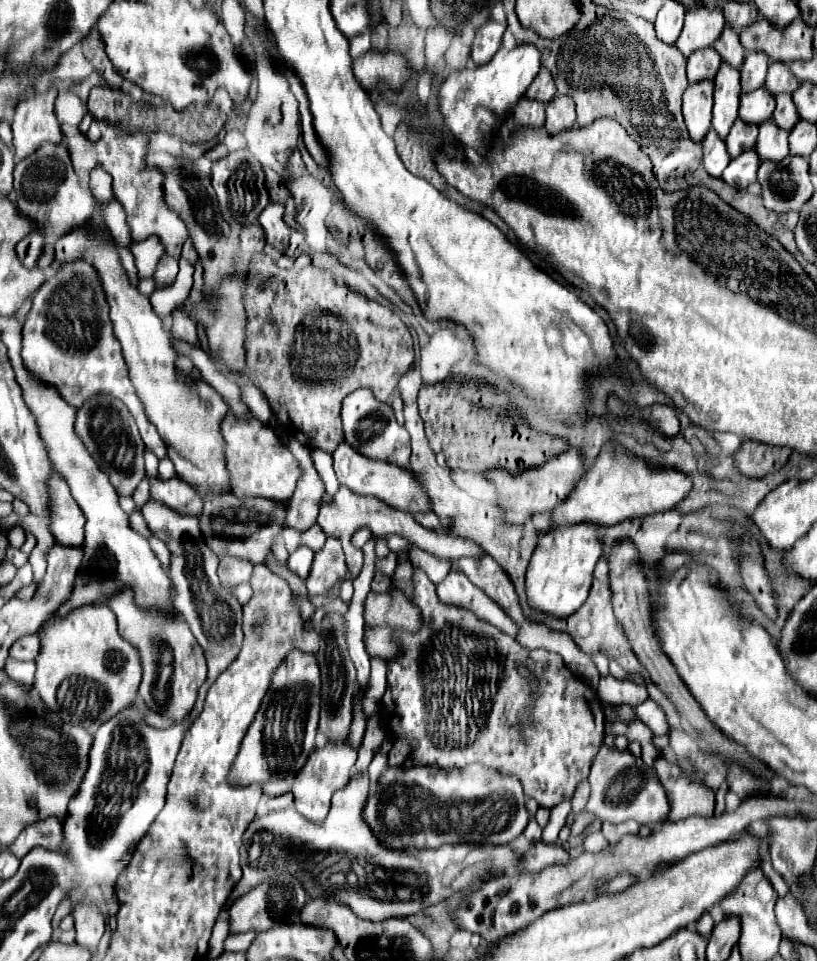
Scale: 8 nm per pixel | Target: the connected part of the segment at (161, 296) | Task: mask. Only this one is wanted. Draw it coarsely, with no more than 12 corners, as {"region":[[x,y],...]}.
{"region":[[180,259],[172,285],[156,289],[150,303],[160,319],[188,297],[192,263]]}

